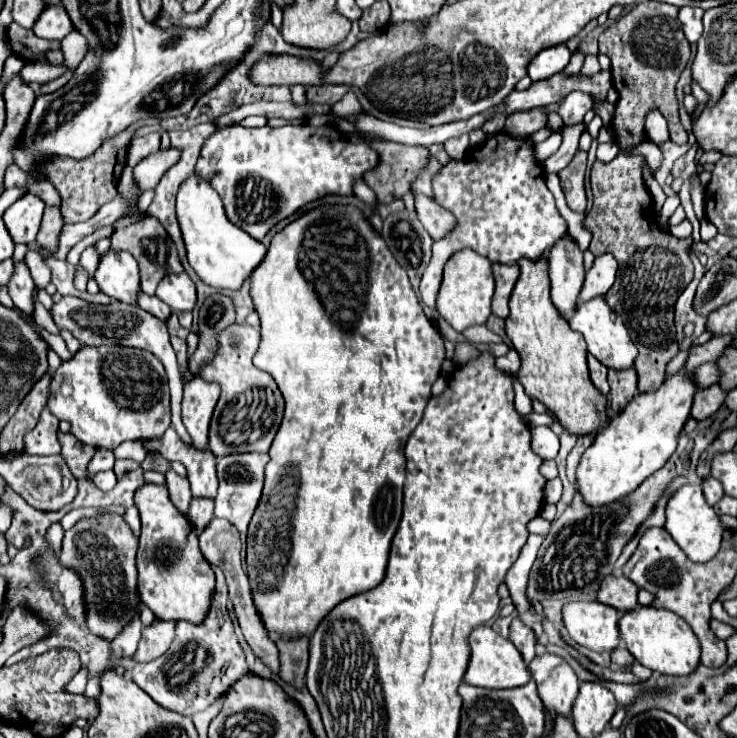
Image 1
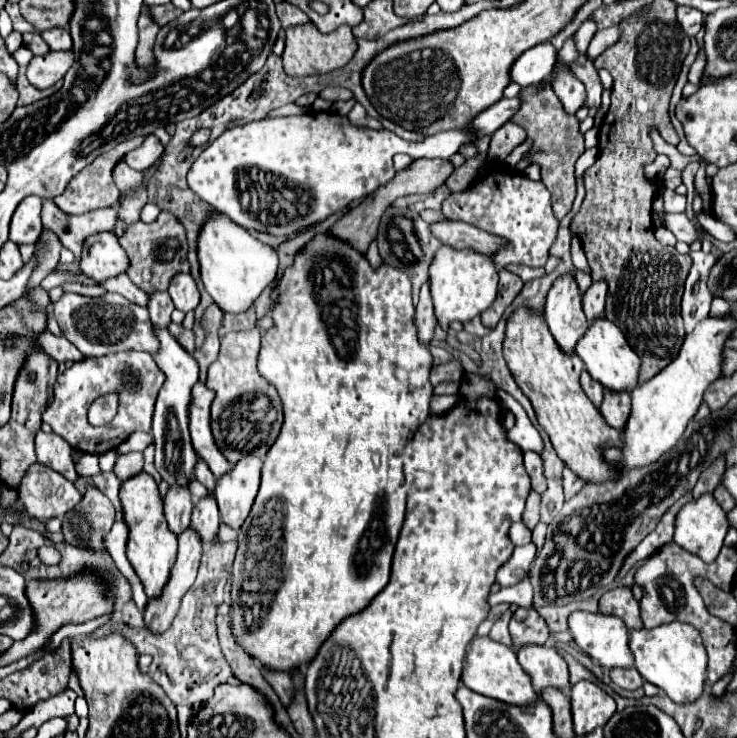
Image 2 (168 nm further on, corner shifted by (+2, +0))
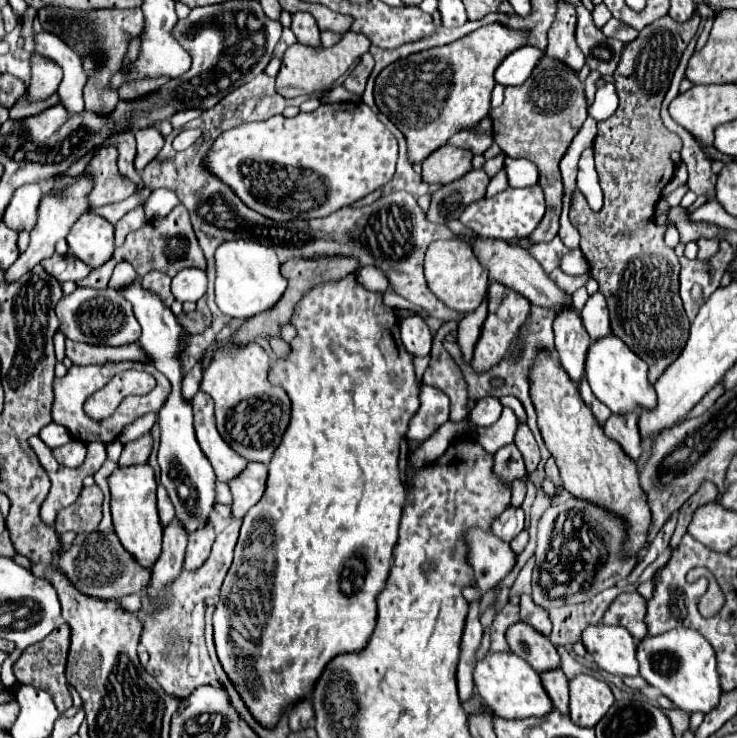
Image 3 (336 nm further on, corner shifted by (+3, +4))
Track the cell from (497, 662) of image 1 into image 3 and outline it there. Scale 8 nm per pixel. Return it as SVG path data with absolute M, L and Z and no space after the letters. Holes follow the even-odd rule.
M489 651L485 659L479 659L473 671L475 691L485 699L485 703L505 719L527 719L527 717L543 717L553 709L549 695L545 693L539 675L525 663L521 657L511 651Z

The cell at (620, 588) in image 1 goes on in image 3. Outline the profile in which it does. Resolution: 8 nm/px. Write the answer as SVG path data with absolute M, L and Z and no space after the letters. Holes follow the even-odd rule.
M621 593L605 611L603 623L605 625L623 625L635 641L647 635L647 627L643 623L645 617L645 601L643 597L635 593Z

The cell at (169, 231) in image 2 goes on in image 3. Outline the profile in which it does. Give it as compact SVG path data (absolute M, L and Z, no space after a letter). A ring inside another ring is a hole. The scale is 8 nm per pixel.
M177 205L167 217L147 221L141 229L131 231L121 247L115 249L115 255L111 259L115 265L119 261L127 261L133 265L139 277L147 275L149 271L161 271L169 277L175 277L185 267L199 267L205 269L205 257L197 243L197 237L193 233L189 213L183 205Z

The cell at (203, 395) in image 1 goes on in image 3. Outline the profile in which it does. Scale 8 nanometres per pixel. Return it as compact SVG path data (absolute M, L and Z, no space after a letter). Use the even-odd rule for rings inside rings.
M197 391L197 395L191 399L191 403L193 403L193 415L195 415L195 435L201 445L201 451L211 461L217 479L227 483L229 479L237 477L245 469L247 459L237 455L221 439L221 435L215 427L213 399L209 399L209 395L205 395L203 391Z

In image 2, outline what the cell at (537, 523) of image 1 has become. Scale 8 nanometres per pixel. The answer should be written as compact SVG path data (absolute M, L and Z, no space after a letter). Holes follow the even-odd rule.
M522 521L512 523L508 535L510 535L510 541L514 545L526 545L526 543L530 543L530 537L532 537L532 533L526 529L526 525Z

